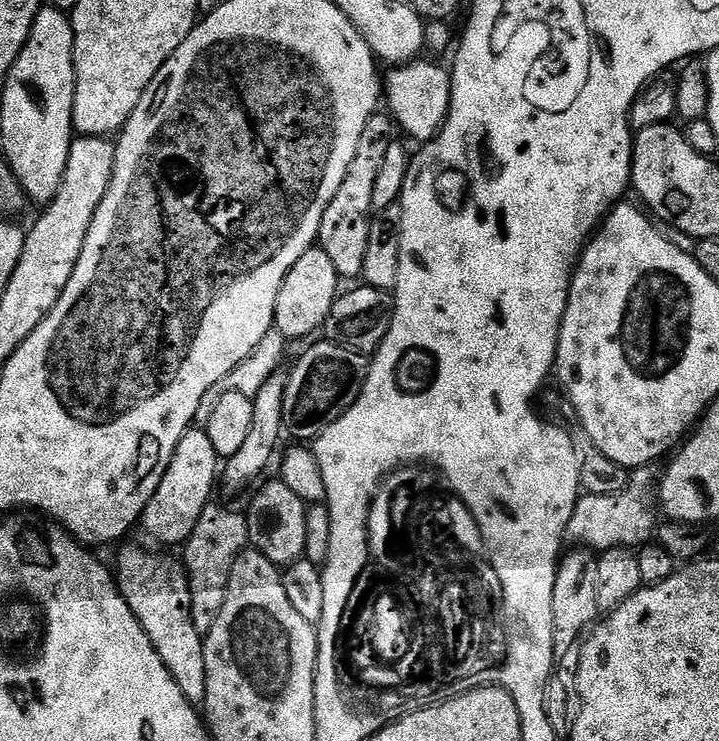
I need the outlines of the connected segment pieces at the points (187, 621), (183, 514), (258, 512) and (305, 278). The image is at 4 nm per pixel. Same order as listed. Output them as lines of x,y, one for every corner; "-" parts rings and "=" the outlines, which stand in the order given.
124,548
116,560
116,568
114,564
114,575
122,598
126,598
126,606
130,606
142,630
146,630
158,658
170,670
170,678
178,682
178,690
186,694
193,706
203,705
206,698
204,636
194,626
190,582
183,563
144,548
=
189,428
178,442
170,466
142,517
142,528
160,544
180,546
190,538
194,526
198,526
198,518
202,518
202,510
213,499
212,487
218,484
218,457
214,442
210,442
207,431
200,429
199,432
198,428
=
278,478
269,484
261,483
256,497
246,507
248,517
248,542
255,551
260,552
271,564
287,566
301,559
306,546
306,514
308,509
302,498
290,490
=
319,246
306,250
306,254
302,254
302,258
298,258
298,262
294,262
294,266
290,266
290,270
282,282
282,290
278,290
278,302
274,306
274,328
288,342
300,340
303,336
310,335
311,332
319,333
323,329
326,318
330,314
341,288
342,278
334,270
334,262
330,262
330,257

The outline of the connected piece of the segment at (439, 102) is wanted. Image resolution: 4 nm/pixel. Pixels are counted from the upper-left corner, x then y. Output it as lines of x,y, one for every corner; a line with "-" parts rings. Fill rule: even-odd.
417,58
410,64
402,64
387,73
382,84
382,92
386,97
386,108
391,119
395,121
408,136
413,136
419,142
436,139
440,133
440,125
449,119
452,101
452,78
447,67
439,68
425,58

